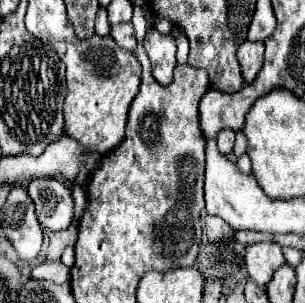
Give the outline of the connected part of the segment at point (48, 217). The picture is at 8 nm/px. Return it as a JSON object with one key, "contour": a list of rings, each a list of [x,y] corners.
{"contour":[[[34,179],[28,185],[28,195],[36,205],[36,215],[42,227],[58,233],[70,227],[74,201],[70,191],[56,179]]]}

